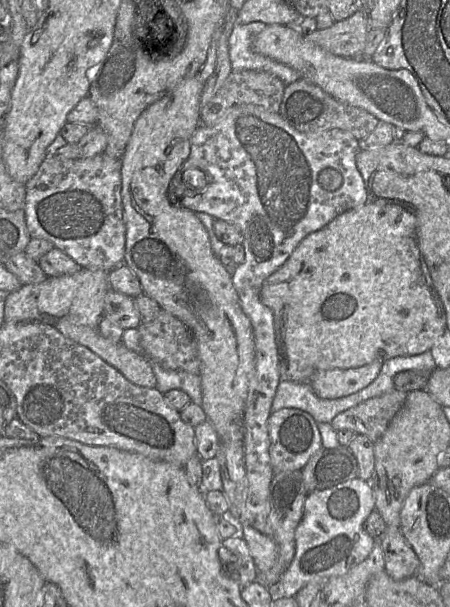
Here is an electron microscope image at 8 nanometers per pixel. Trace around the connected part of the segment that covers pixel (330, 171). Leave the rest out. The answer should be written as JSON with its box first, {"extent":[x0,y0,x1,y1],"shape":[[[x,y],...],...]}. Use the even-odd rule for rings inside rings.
{"extent":[168,104,369,575],"shape":[[[243,104],[230,109],[213,126],[201,124],[190,140],[190,154],[168,184],[168,200],[175,206],[193,212],[203,212],[238,226],[243,235],[245,260],[232,276],[240,306],[249,317],[255,342],[255,367],[250,380],[247,406],[244,414],[245,499],[240,518],[235,521],[239,534],[245,540],[259,575],[276,562],[278,545],[267,521],[269,486],[273,469],[269,455],[267,421],[271,404],[280,382],[280,361],[276,343],[275,322],[272,310],[261,302],[263,282],[279,269],[291,256],[299,243],[340,214],[360,207],[369,201],[369,194],[359,169],[356,156],[362,142],[349,132],[332,129],[306,134],[290,126],[279,113],[259,106]]]}

